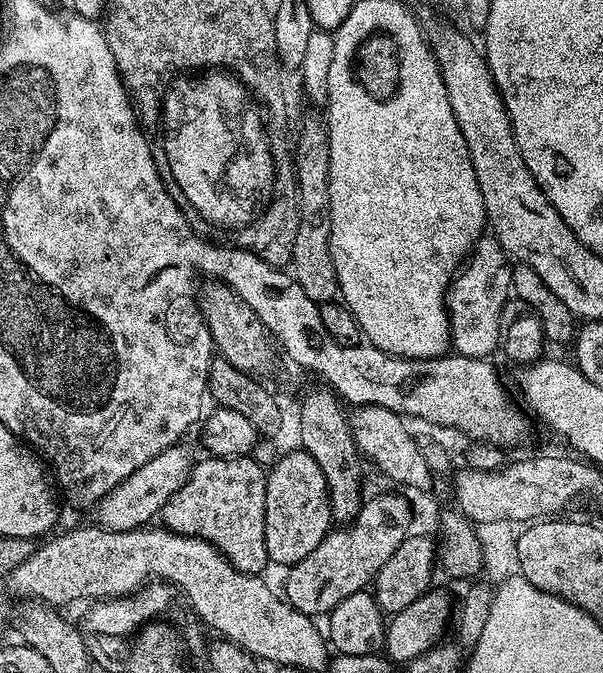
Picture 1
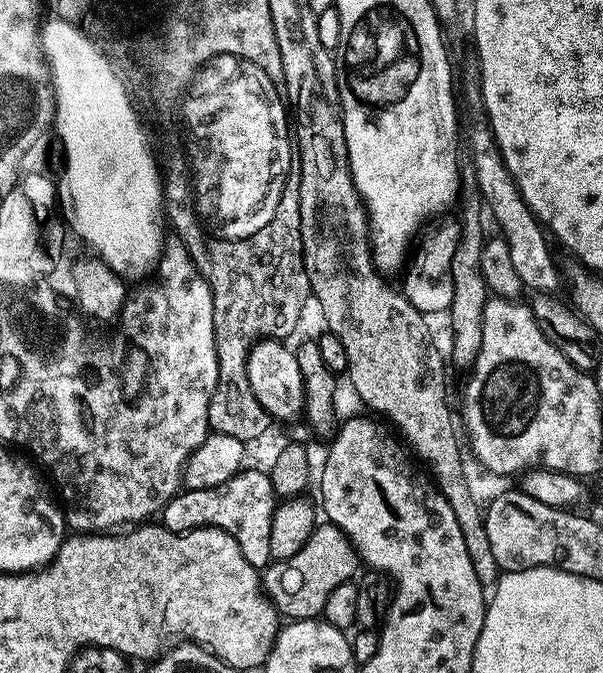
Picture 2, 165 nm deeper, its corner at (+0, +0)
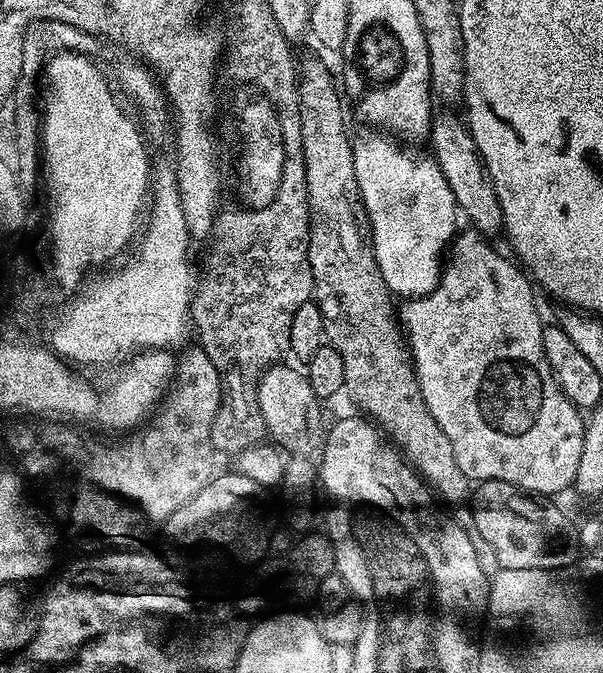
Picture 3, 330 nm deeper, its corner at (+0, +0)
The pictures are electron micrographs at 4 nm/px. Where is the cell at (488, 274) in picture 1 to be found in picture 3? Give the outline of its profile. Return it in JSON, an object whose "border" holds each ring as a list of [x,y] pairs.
{"border":[[[364,130],[352,141],[354,170],[360,183],[360,198],[370,221],[370,239],[382,278],[393,297],[411,298],[430,294],[438,286],[442,271],[442,257],[454,239],[458,209],[456,199],[431,155],[419,156],[411,152],[399,139],[380,130]]]}

